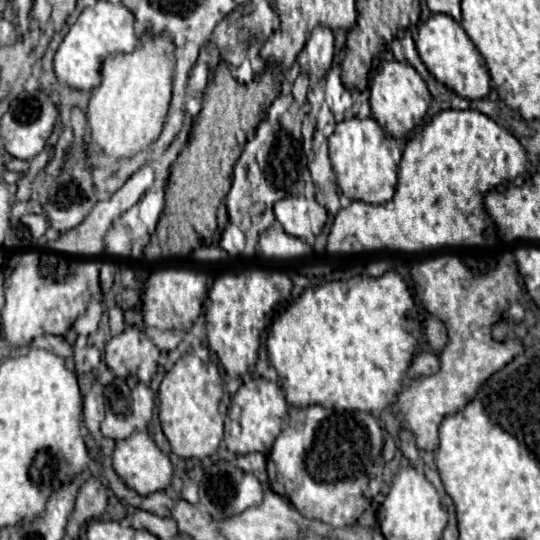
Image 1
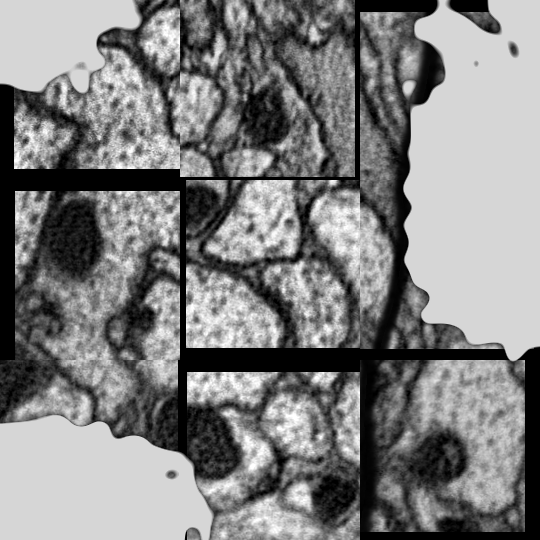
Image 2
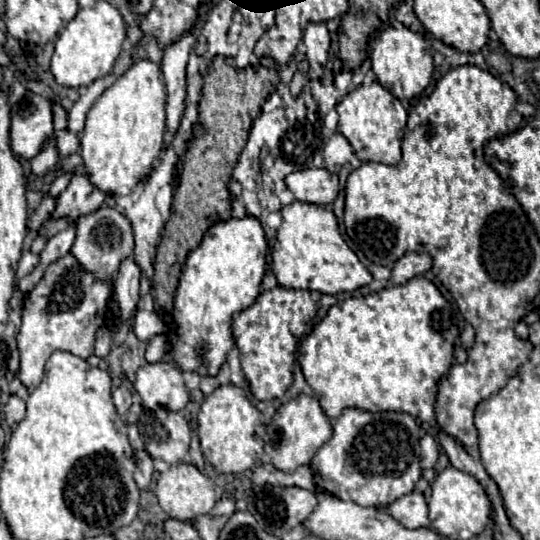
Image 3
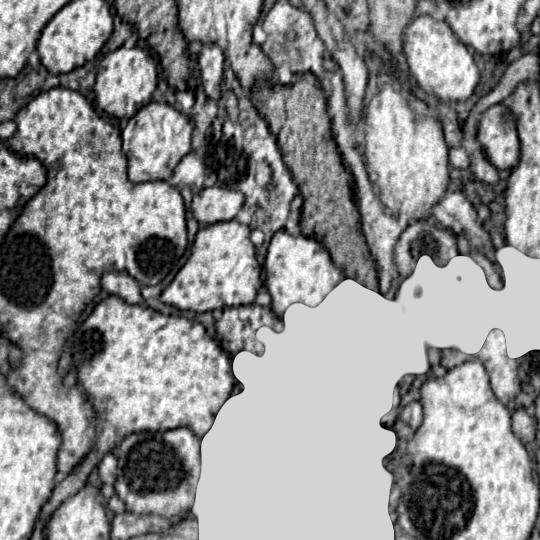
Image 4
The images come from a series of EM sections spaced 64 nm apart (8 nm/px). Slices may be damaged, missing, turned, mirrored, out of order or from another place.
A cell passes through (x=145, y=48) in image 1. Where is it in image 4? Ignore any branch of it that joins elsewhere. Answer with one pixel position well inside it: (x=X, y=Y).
(x=406, y=161)

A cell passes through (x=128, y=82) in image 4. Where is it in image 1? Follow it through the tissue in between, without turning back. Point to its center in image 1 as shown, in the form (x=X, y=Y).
(x=400, y=97)

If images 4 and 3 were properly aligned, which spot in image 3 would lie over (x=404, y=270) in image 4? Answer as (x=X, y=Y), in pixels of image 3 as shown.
(x=127, y=257)

